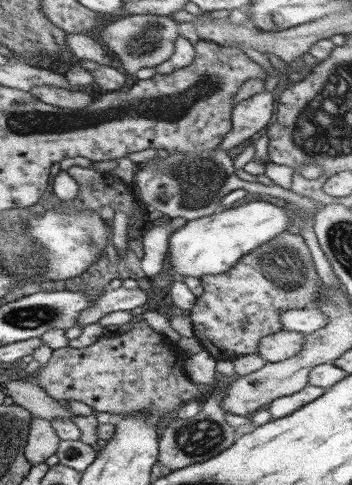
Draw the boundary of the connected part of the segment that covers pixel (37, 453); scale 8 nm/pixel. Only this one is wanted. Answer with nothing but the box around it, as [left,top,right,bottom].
[24,417,60,466]

